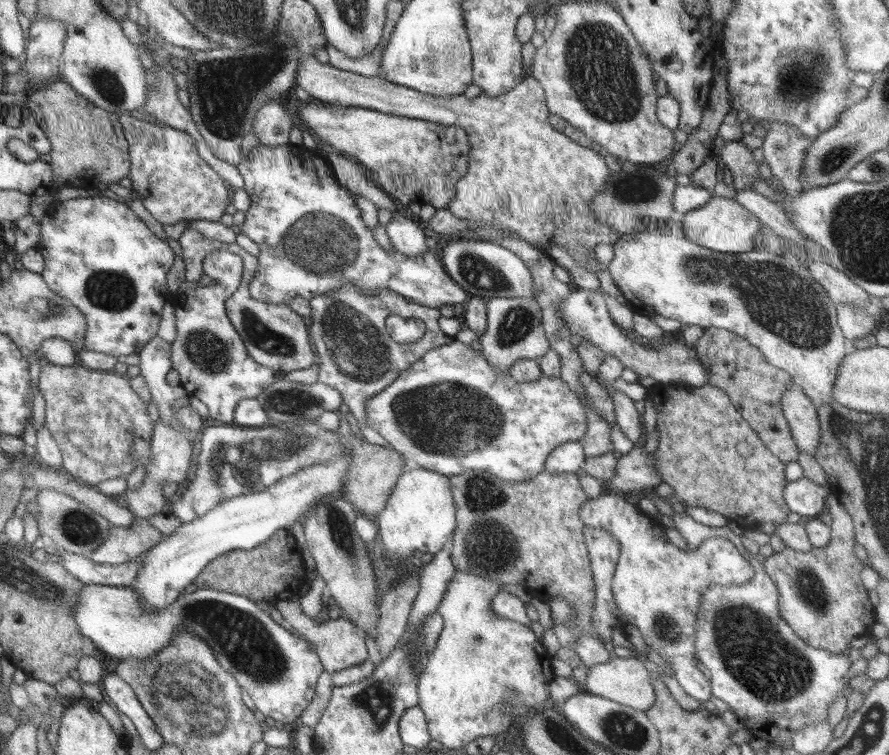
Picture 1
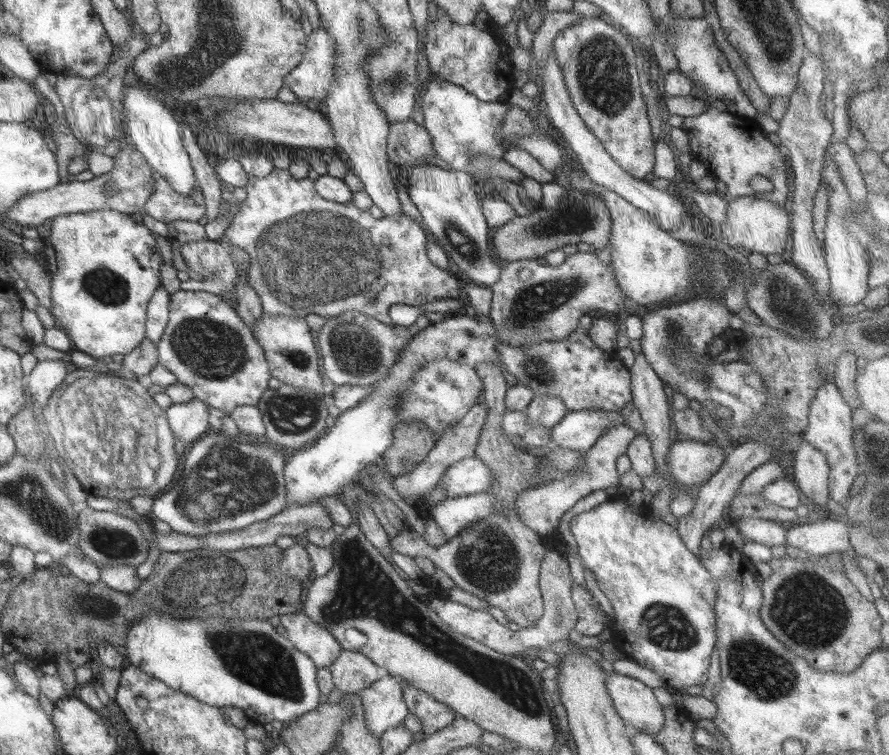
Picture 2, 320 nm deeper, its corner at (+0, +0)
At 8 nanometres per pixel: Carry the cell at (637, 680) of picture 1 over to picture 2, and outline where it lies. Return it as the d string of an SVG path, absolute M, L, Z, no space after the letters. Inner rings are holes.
M618 673L606 674L605 683L608 694L612 698L613 707L626 724L629 723L638 732L652 735L665 725L663 707L658 703L652 688L635 678Z

